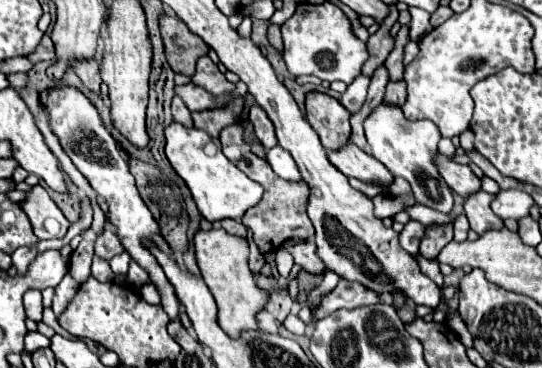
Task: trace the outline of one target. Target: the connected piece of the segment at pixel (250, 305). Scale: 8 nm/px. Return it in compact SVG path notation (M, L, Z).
M212 228L210 232L196 232L194 236L196 260L202 272L206 286L210 288L216 304L218 304L218 324L230 338L238 338L242 330L260 330L256 314L264 310L270 300L268 290L262 290L248 268L250 248L246 238L232 236L224 232L224 228Z

